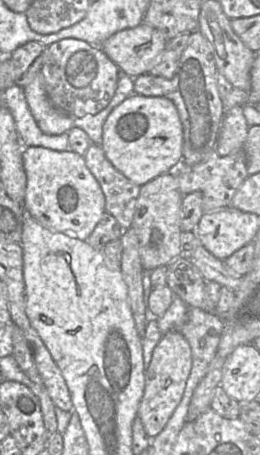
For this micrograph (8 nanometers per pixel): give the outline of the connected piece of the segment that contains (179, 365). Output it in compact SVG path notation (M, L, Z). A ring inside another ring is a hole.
M177 331L163 334L154 348L148 368L145 369L144 390L137 411L137 418L141 420L144 430L150 439L162 431L179 405L191 367L191 349L185 337Z

